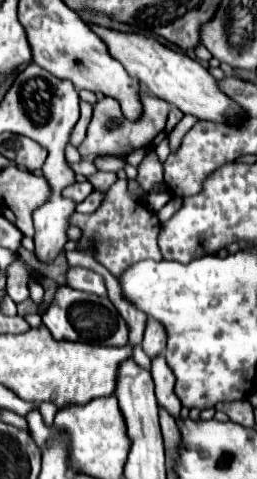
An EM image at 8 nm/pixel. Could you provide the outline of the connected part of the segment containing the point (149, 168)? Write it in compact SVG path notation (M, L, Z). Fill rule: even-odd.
M151 151L149 155L145 155L145 159L139 163L135 181L139 183L139 187L145 193L151 193L157 183L163 183L163 165L159 163L155 151Z

